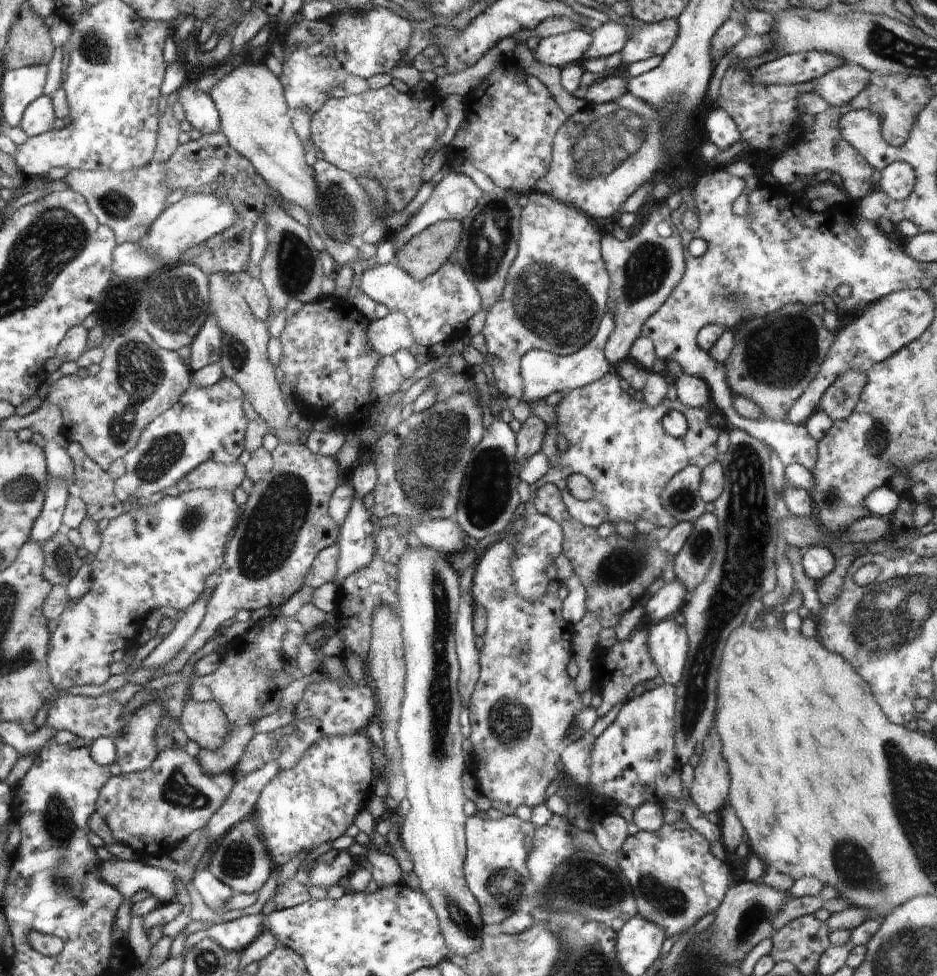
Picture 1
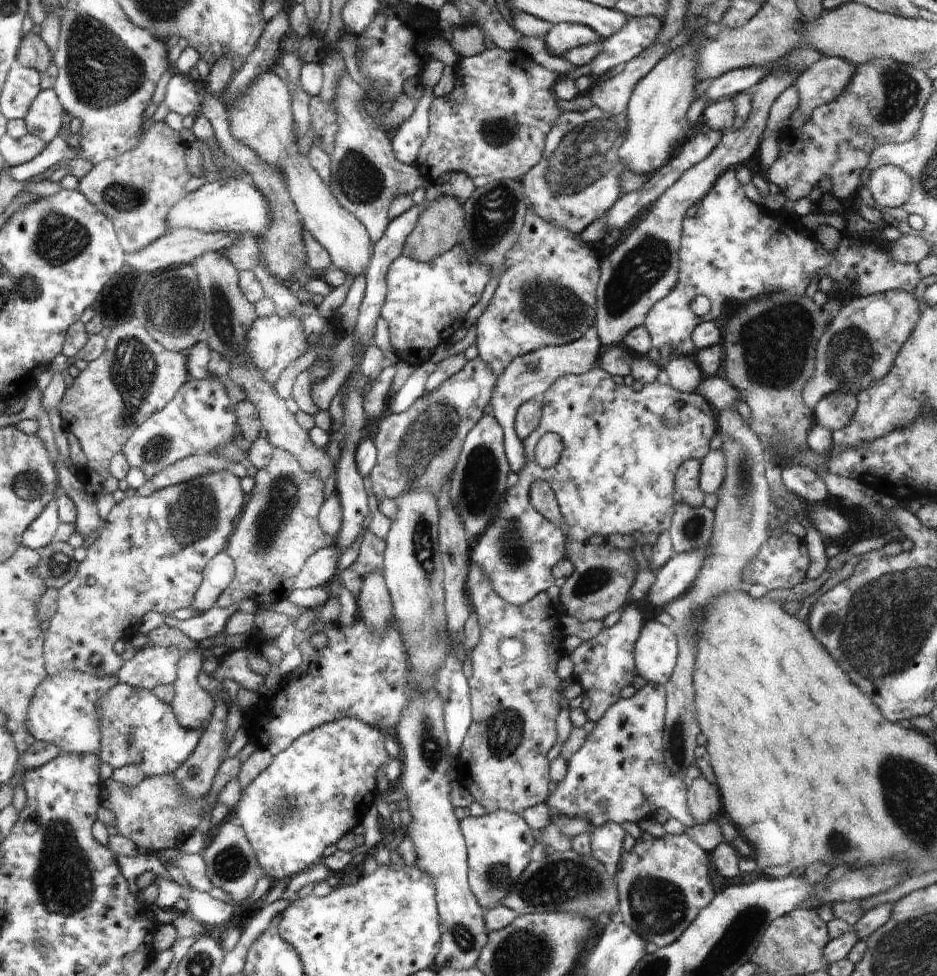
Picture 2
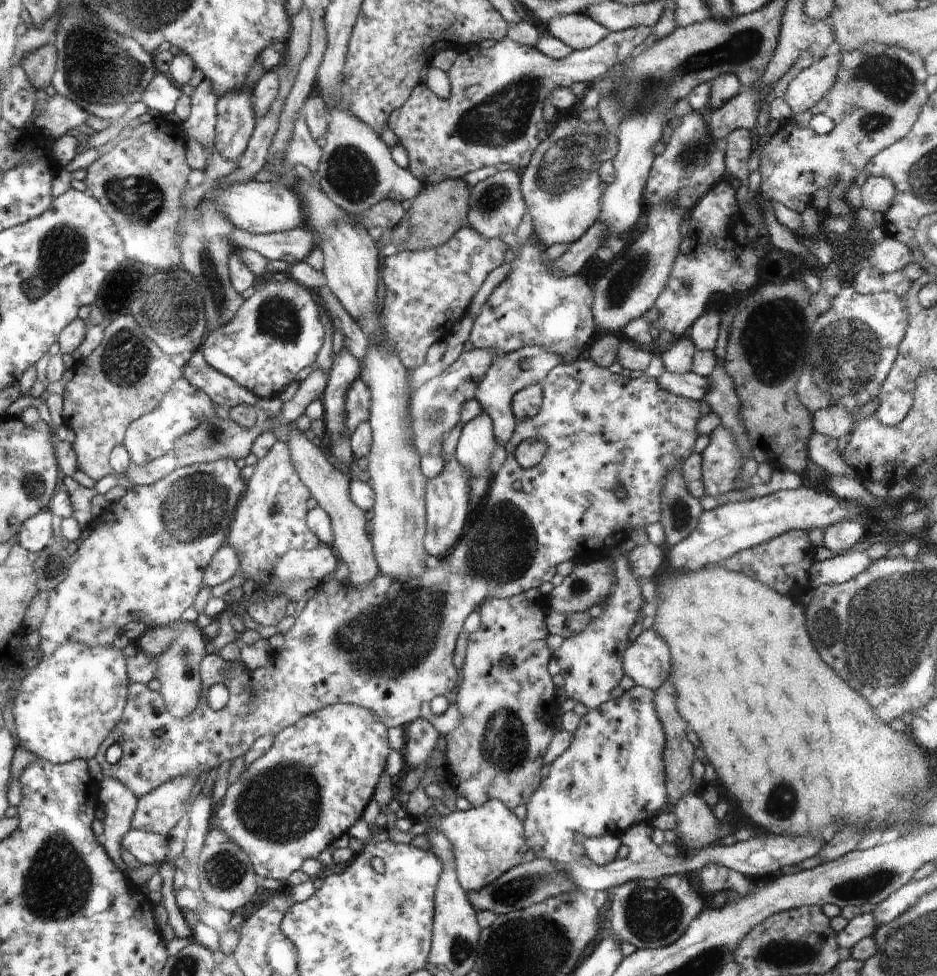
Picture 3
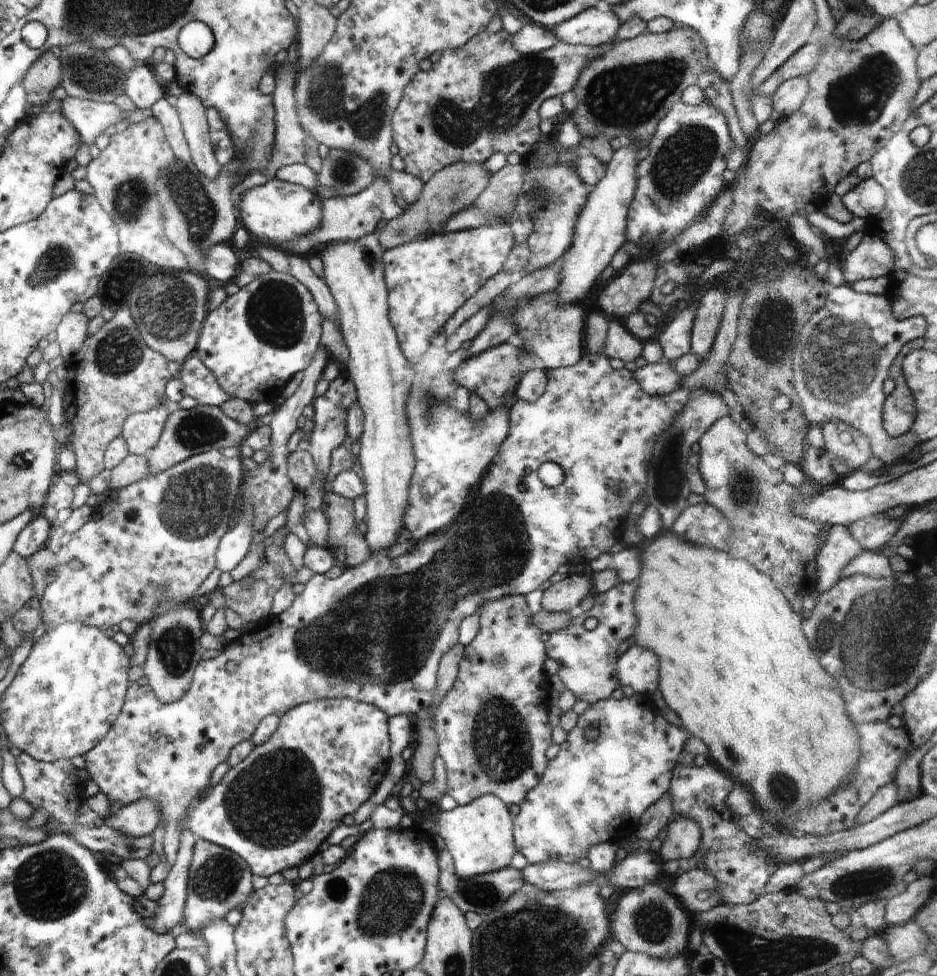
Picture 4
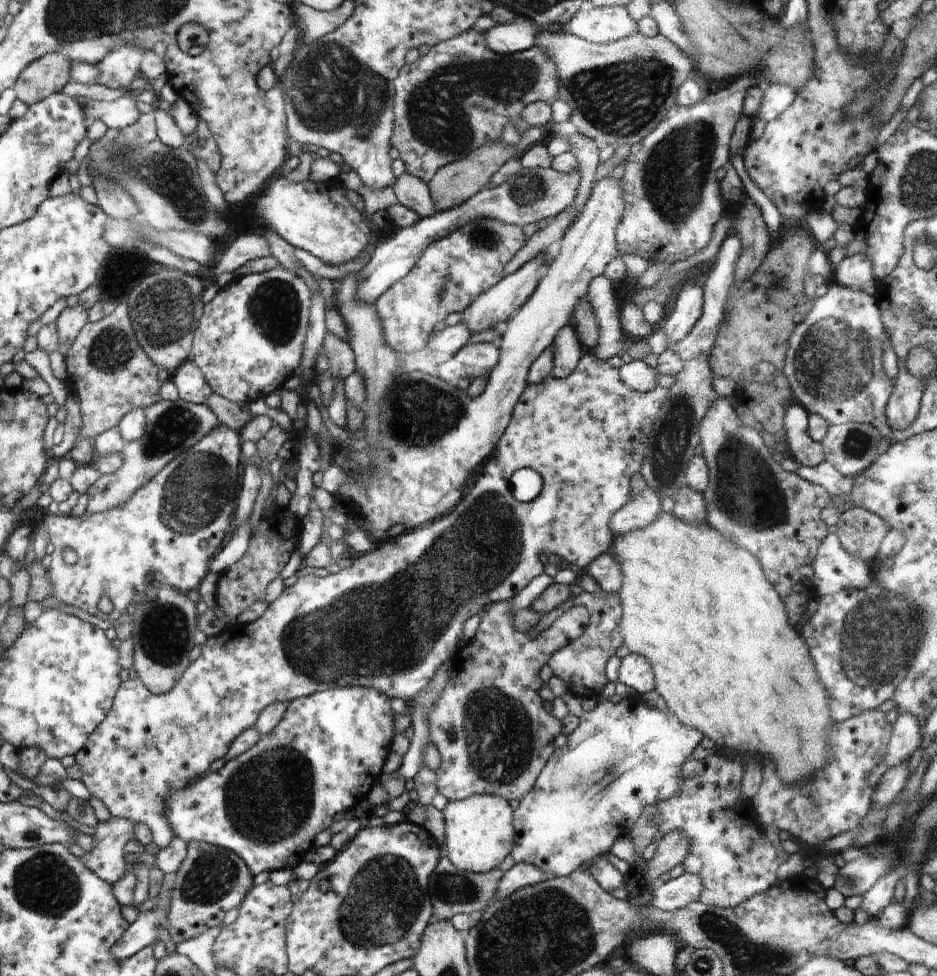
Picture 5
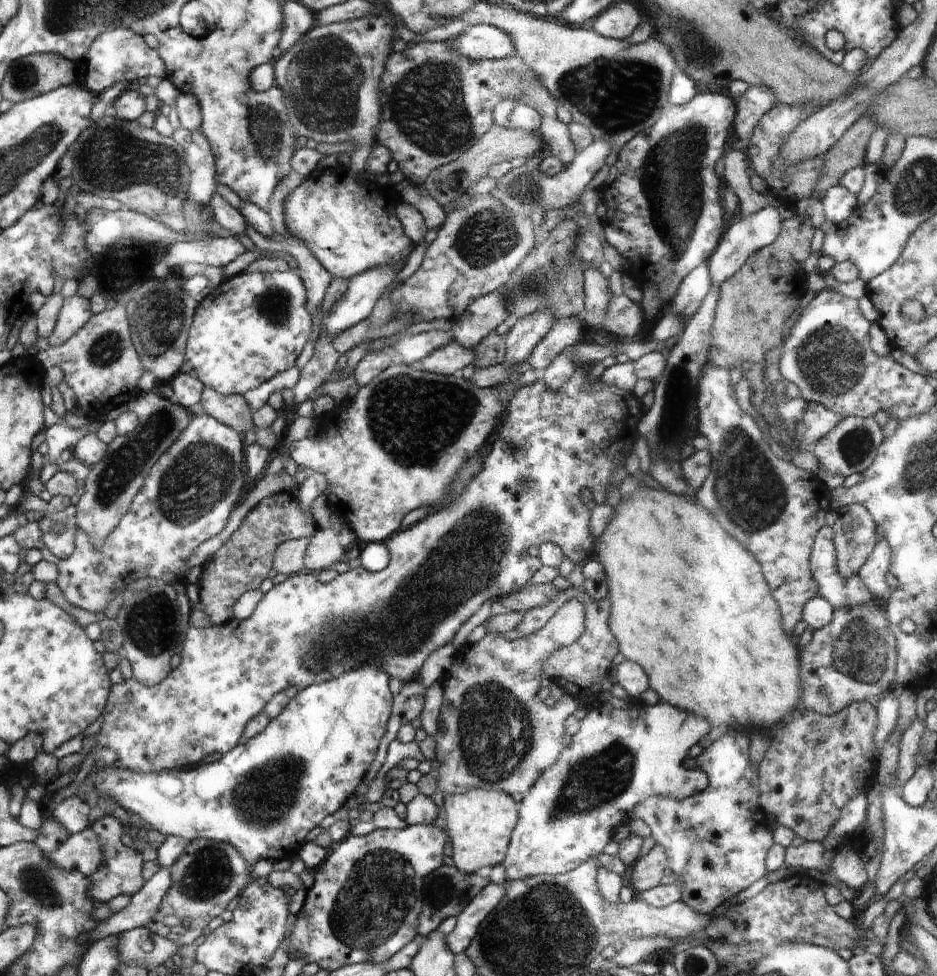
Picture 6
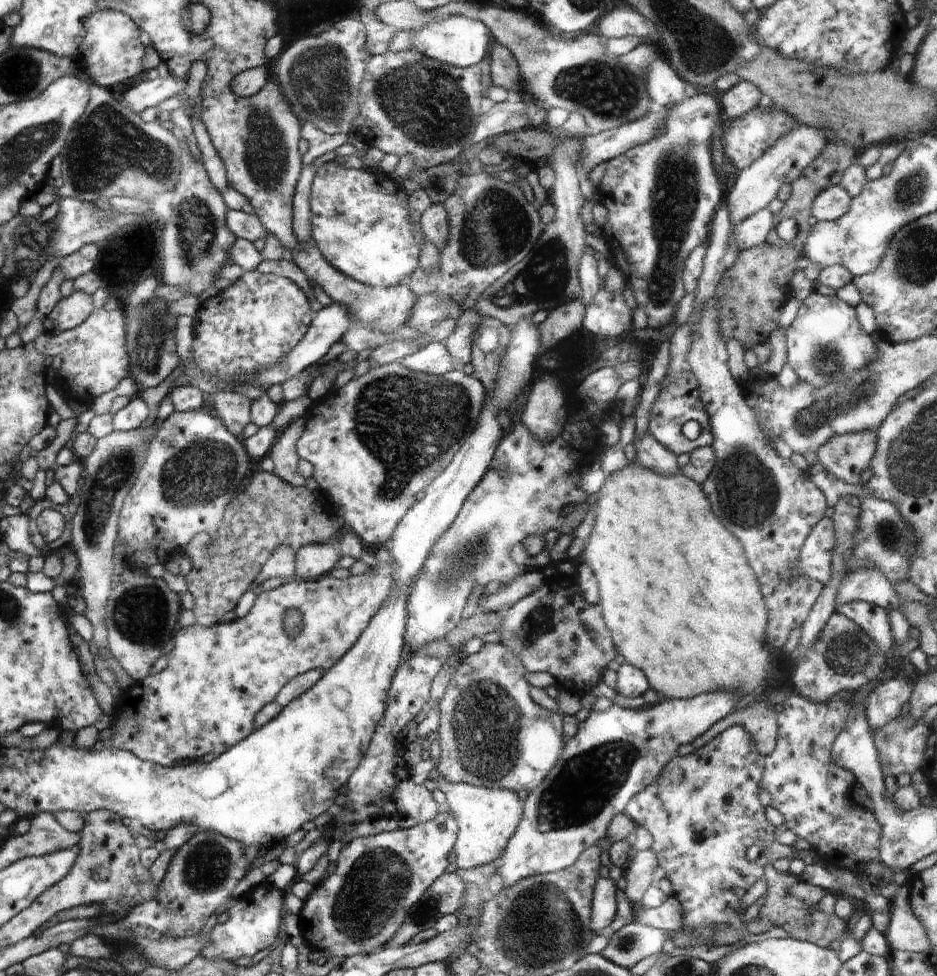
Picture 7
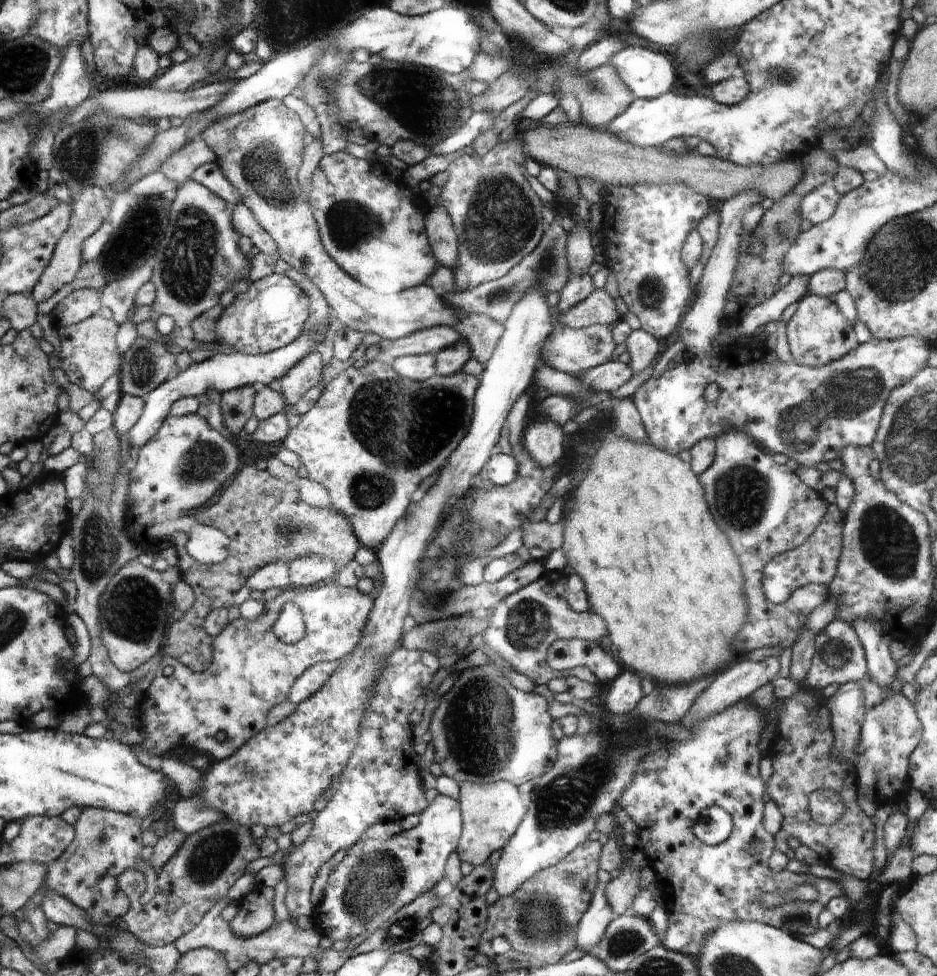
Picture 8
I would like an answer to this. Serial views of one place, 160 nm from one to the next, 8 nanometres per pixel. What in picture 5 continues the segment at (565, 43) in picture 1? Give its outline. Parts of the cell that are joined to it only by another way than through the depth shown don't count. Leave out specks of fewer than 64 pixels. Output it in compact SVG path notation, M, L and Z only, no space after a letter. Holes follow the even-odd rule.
M586 6L562 30L591 43L611 43L638 30L626 7Z

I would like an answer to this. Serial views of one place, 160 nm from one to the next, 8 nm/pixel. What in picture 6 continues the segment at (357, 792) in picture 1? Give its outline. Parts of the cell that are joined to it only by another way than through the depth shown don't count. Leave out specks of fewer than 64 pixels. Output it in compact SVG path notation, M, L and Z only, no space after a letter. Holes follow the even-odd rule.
M362 666L359 669L353 669L342 676L337 677L338 680L332 679L318 685L310 685L305 689L298 691L292 700L288 702L286 708L281 710L281 713L273 718L266 728L260 734L252 737L244 744L236 745L230 752L222 756L222 759L206 764L198 764L194 767L182 770L173 771L152 771L149 773L137 773L128 769L110 768L104 771L96 771L94 768L87 776L79 789L78 795L83 801L86 801L90 806L98 805L100 799L112 797L121 807L125 808L132 814L140 816L146 822L146 831L158 831L166 835L174 835L189 843L194 839L212 839L230 843L243 856L243 859L253 867L259 860L291 860L294 856L299 856L300 848L303 848L307 839L313 831L319 828L320 822L334 814L339 808L347 805L354 798L358 786L365 780L368 767L376 758L377 750L379 749L380 740L386 734L387 722L393 705L393 696L388 687L389 674L383 670L382 666L374 668L374 666Z

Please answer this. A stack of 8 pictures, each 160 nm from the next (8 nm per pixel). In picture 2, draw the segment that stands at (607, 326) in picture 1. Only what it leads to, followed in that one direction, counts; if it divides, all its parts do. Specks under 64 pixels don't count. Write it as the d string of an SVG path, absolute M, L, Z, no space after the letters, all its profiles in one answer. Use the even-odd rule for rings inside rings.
M592 325L579 339L571 343L558 346L548 345L529 352L527 355L516 357L496 378L496 390L492 393L491 398L491 405L494 408L492 416L503 428L505 453L512 471L518 474L525 465L523 442L515 431L515 416L520 405L530 399L542 396L558 377L564 375L580 376L587 373L594 365L598 365L603 349L604 346L597 333L597 326ZM528 364L534 364L532 370L528 370Z

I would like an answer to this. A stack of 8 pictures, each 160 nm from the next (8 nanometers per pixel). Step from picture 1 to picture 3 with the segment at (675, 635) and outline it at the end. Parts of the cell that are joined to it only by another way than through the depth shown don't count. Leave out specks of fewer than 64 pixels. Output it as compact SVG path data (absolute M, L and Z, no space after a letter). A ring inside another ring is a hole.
M652 628L643 630L623 652L623 669L636 685L655 691L671 676L671 652Z

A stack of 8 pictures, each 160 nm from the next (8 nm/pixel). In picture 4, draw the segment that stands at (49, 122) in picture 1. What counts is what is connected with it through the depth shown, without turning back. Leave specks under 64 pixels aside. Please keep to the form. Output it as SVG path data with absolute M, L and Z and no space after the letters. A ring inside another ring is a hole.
M67 96L62 101L62 112L87 146L108 126L118 123L128 104L101 103L90 99Z

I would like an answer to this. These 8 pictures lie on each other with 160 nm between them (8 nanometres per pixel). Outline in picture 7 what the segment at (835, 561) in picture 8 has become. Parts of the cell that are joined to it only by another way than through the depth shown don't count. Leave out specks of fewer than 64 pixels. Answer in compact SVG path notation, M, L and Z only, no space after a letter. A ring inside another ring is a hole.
M831 517L815 524L800 549L795 573L813 578L823 585L832 578L832 559L835 545L835 526Z

